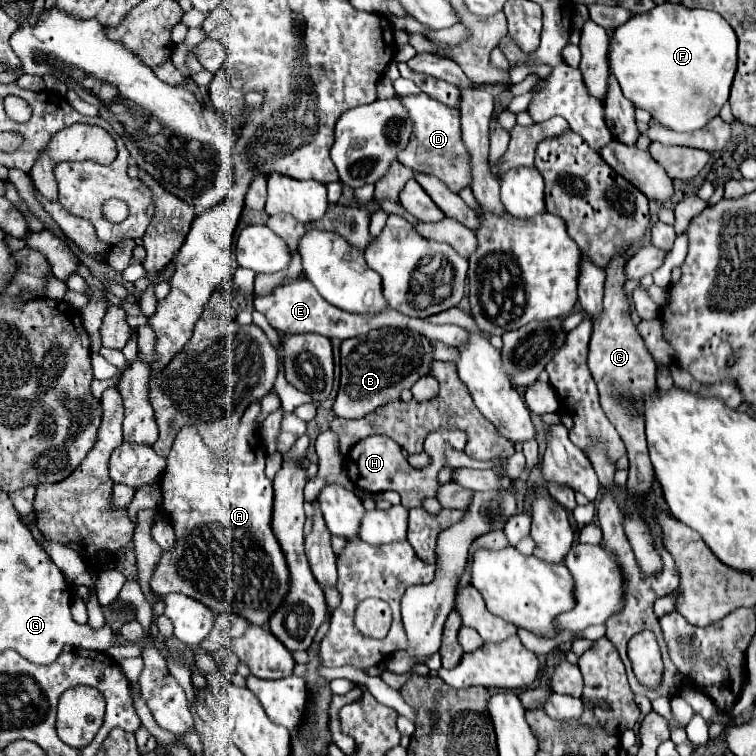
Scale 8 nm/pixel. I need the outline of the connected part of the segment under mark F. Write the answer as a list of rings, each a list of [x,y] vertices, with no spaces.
[[[663,2],[653,10],[637,14],[615,28],[607,64],[611,74],[617,78],[625,98],[629,98],[635,108],[647,110],[657,122],[671,130],[693,132],[715,118],[723,104],[729,100],[729,88],[737,70],[737,36],[729,22],[713,10],[691,10],[683,4]]]

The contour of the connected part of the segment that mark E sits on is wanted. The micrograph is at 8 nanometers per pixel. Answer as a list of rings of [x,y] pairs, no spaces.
[[[307,278],[291,280],[283,286],[273,288],[265,296],[255,296],[255,308],[259,312],[263,312],[267,322],[279,332],[297,332],[297,334],[315,332],[315,334],[323,334],[327,338],[339,338],[339,340],[365,336],[373,328],[383,328],[383,326],[399,328],[401,318],[405,316],[393,308],[387,308],[387,310],[375,312],[375,314],[351,314],[351,312],[339,310],[333,304],[329,304],[325,298],[321,298],[317,288]]]

